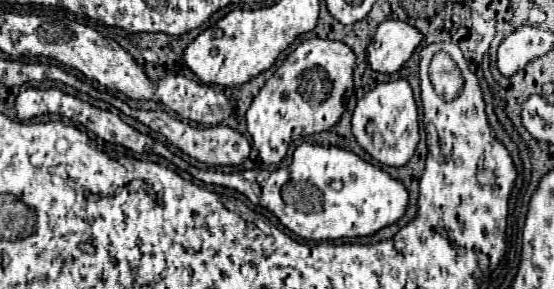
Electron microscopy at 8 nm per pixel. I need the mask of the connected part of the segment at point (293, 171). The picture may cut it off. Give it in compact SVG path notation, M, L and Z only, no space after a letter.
M151 140L151 150L163 156L173 167L189 172L193 178L205 184L227 186L245 194L253 204L271 210L285 228L307 240L373 236L381 228L395 224L409 206L409 192L401 180L391 178L379 166L365 162L357 154L335 146L323 148L303 142L301 146L297 146L293 162L287 168L279 168L275 172L243 170L231 174L217 170L199 170L187 164L183 158L173 156L161 142Z

